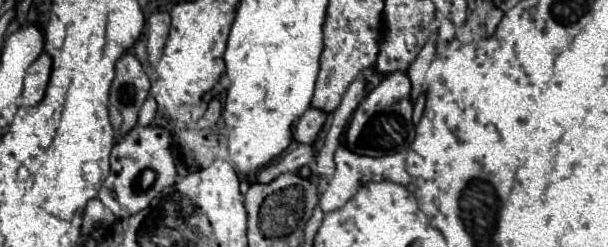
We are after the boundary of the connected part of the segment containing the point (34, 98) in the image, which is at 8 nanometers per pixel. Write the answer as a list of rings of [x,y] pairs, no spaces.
[[[43,53],[27,71],[25,89],[23,89],[23,105],[35,107],[45,99],[45,91],[49,85],[49,77],[53,71],[53,57]]]

